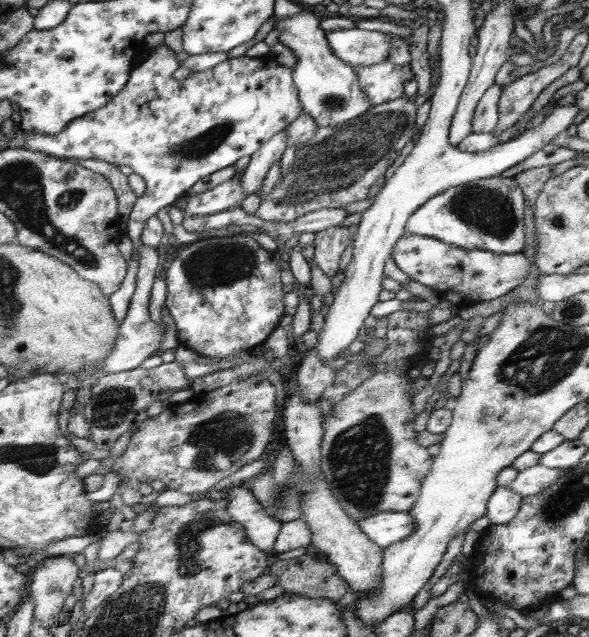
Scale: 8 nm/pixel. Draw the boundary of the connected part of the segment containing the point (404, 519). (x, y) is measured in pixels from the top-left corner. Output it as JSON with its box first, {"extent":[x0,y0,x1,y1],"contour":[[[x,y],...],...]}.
{"extent":[358,511,415,549],"contour":[[[391,511],[378,512],[359,521],[358,525],[363,533],[382,549],[392,546],[397,541],[407,539],[415,527],[409,512]]]}

